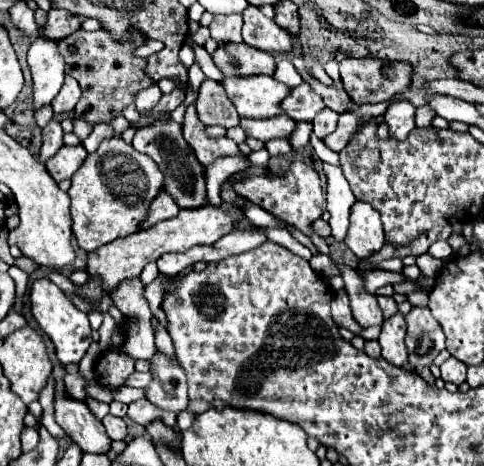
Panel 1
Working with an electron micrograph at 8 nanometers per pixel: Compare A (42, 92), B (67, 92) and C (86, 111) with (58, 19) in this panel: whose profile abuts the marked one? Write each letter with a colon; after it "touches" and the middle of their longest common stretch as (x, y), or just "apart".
A: touches (48, 37)
B: apart
C: touches (69, 34)

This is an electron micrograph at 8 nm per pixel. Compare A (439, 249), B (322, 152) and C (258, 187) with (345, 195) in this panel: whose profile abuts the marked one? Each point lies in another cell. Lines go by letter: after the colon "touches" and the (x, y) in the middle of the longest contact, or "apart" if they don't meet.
A: apart
B: touches (331, 163)
C: touches (325, 198)

